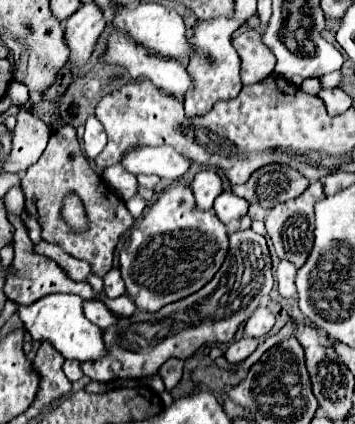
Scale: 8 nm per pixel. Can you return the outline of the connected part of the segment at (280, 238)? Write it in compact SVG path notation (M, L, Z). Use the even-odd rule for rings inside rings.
M316 180L308 186L306 192L302 192L302 196L286 202L286 204L278 204L274 206L274 210L270 210L268 218L264 220L266 224L266 232L272 238L272 244L276 248L278 258L290 260L292 264L296 264L300 268L300 264L306 262L310 250L312 250L312 242L314 242L314 204L324 196L322 190L322 182Z

